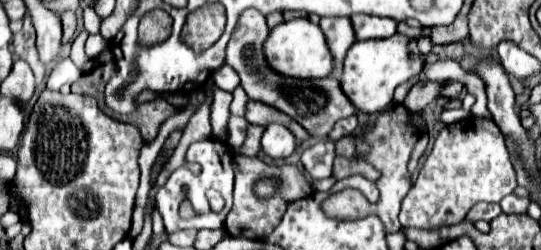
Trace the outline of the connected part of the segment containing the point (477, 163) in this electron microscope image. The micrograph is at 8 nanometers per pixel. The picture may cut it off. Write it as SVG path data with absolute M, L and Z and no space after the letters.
M472 116L446 124L438 132L416 184L402 200L400 224L412 228L452 226L462 222L474 204L500 202L504 196L512 194L516 186L516 170L510 162L504 136L492 120Z

